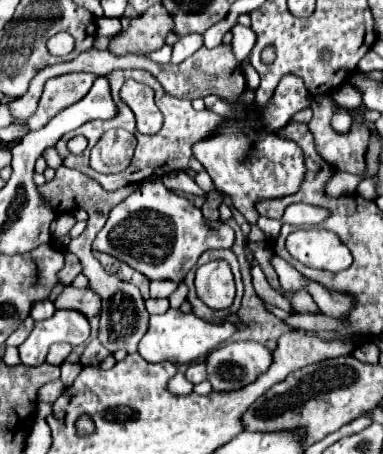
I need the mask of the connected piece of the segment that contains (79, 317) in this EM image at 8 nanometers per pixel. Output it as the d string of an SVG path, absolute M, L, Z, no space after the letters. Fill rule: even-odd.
M56 309L50 319L36 321L28 339L18 347L24 365L40 365L46 359L48 347L66 341L72 347L82 345L90 337L90 323L84 313L74 309Z

